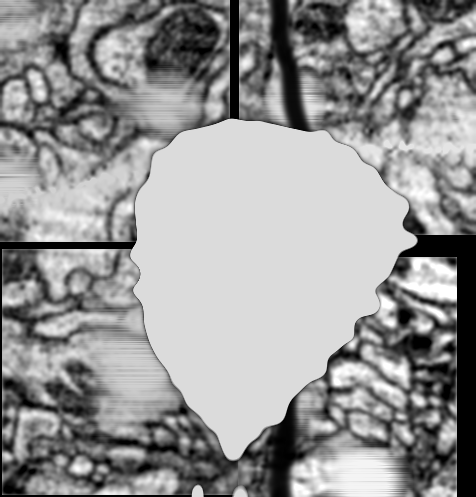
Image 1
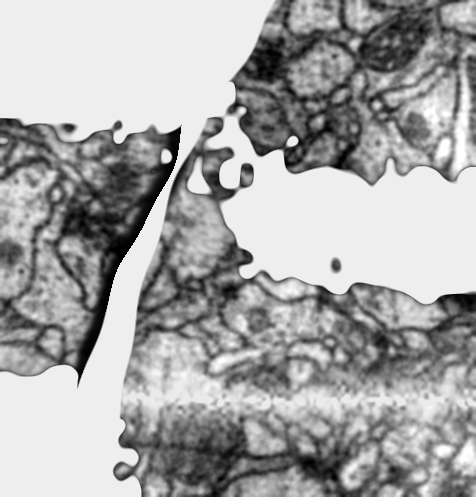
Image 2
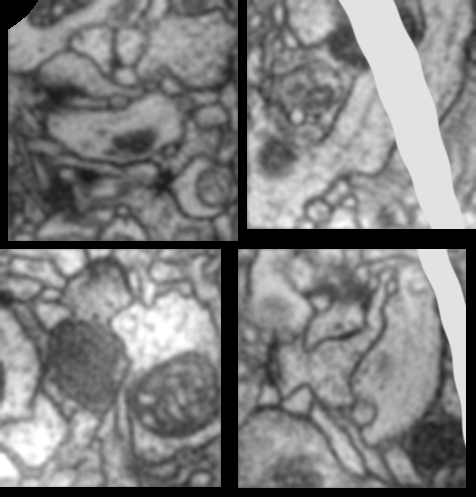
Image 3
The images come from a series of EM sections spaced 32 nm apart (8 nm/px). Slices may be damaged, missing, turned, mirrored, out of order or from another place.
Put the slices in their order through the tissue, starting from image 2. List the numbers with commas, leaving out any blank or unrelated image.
2, 3, 1

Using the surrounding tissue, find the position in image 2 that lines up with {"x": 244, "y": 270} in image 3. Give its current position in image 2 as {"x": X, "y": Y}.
{"x": 160, "y": 278}

